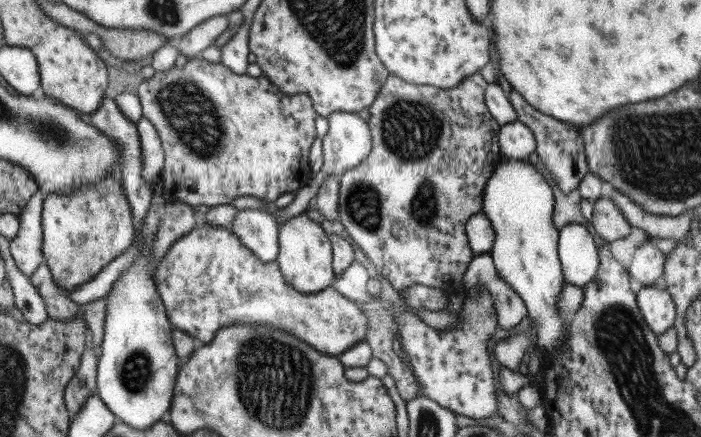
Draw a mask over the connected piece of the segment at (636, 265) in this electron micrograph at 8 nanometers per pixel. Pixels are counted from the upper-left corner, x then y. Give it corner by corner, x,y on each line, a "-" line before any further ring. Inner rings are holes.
643,240
633,252
626,269
635,287
660,286
663,266
665,266
664,254
649,241

